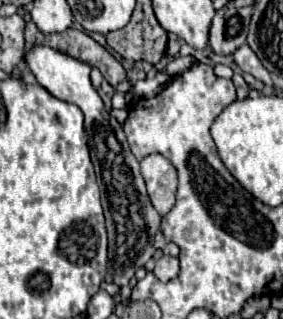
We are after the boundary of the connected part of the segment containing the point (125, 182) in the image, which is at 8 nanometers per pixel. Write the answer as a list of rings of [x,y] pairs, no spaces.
[[[34,44],[24,54],[28,70],[36,76],[36,82],[44,86],[58,100],[76,104],[84,112],[84,130],[88,136],[88,148],[94,162],[96,178],[102,190],[102,208],[106,216],[108,230],[108,272],[114,276],[118,286],[130,284],[136,268],[144,266],[154,254],[154,232],[160,228],[160,216],[150,204],[146,194],[146,184],[140,174],[140,164],[130,152],[130,146],[124,146],[116,140],[114,128],[110,126],[110,114],[104,108],[102,98],[90,82],[92,66],[72,58],[64,52],[58,52],[50,46]]]

